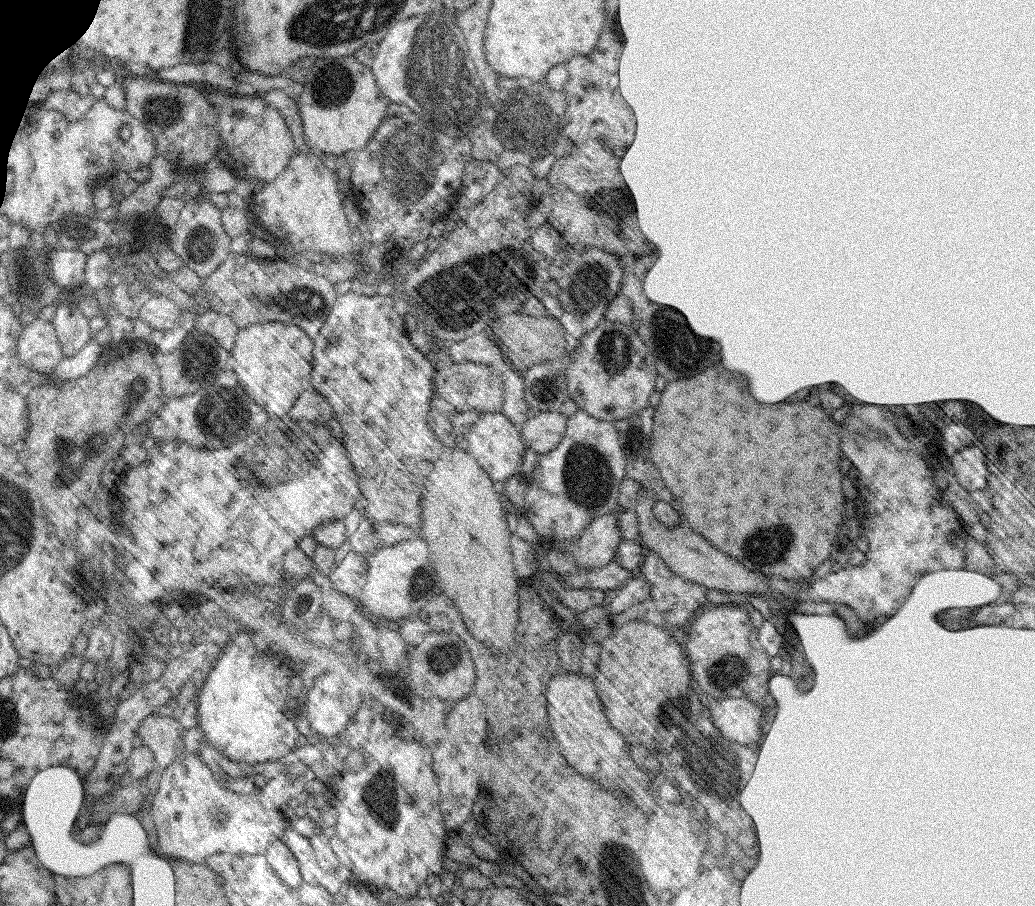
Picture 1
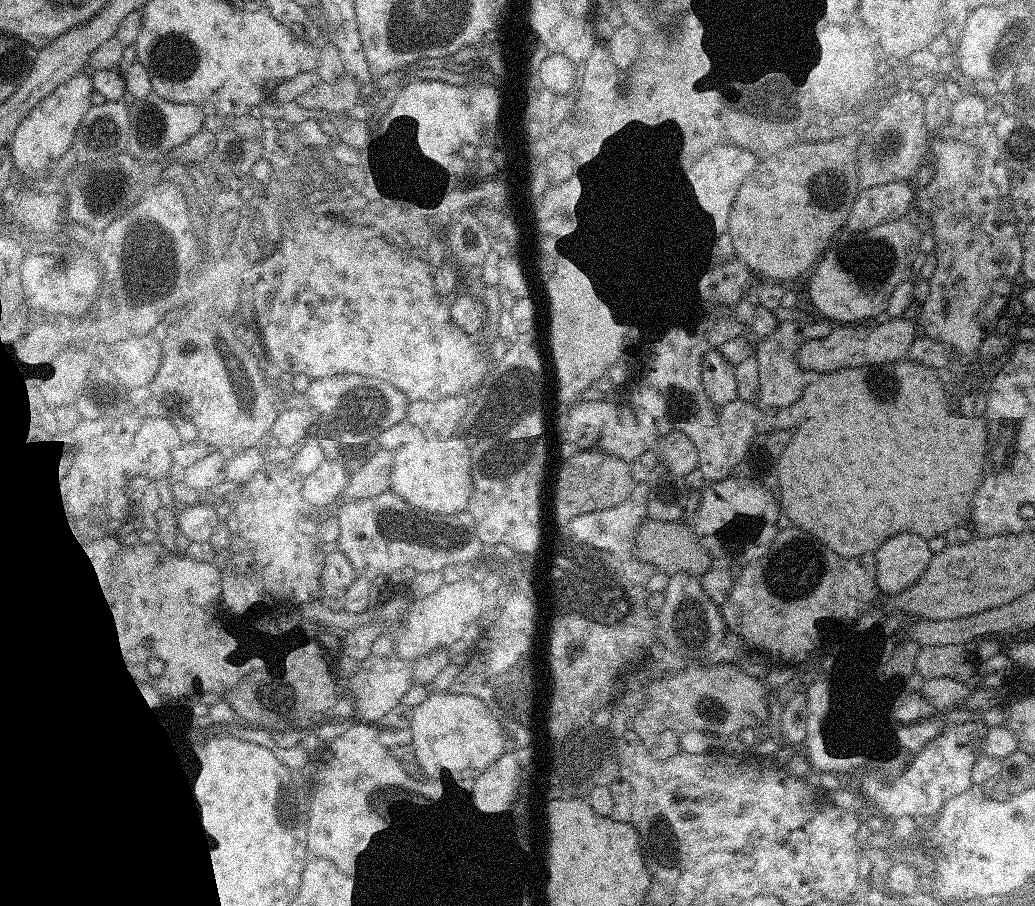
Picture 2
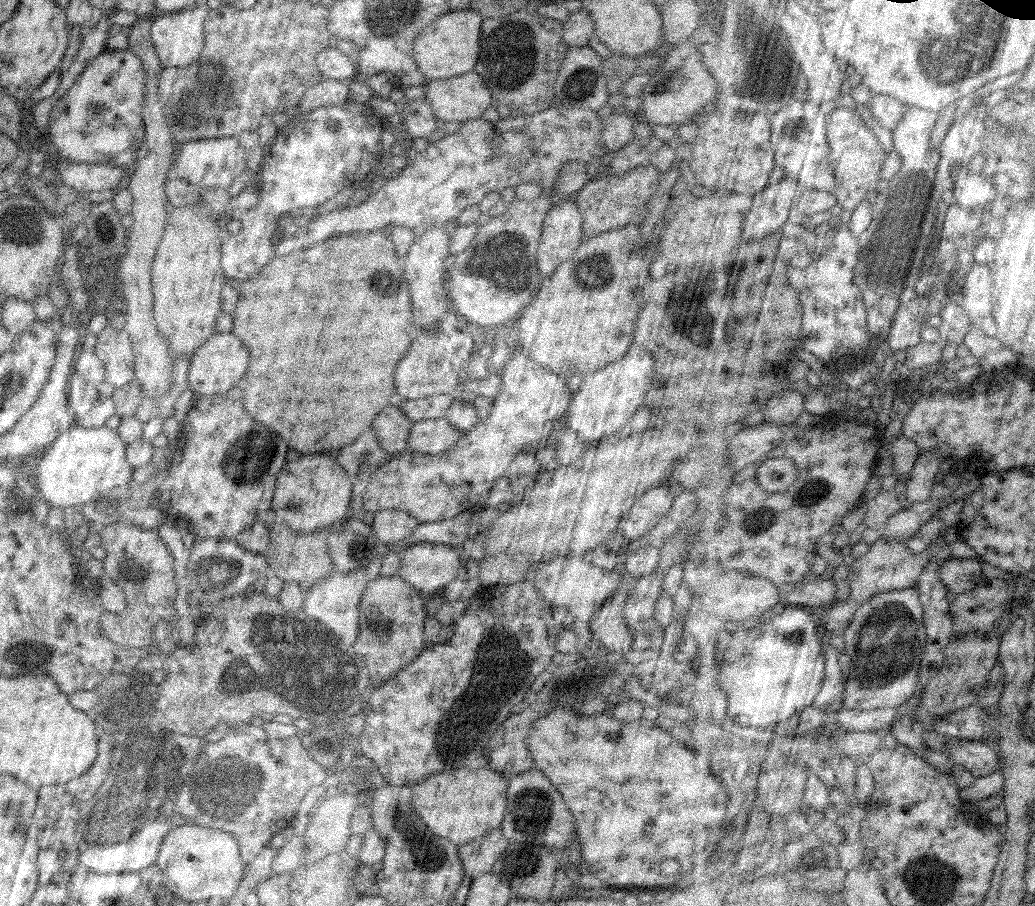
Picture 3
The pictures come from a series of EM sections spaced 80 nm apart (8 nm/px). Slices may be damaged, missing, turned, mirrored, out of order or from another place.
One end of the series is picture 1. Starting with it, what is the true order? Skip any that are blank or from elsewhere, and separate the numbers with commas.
1, 2, 3

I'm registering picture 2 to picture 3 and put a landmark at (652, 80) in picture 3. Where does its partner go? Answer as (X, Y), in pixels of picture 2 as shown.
(1005, 69)

